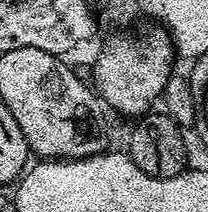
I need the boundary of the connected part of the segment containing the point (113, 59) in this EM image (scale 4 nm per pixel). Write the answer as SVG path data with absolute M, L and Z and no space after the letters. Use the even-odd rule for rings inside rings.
M157 26L139 38L131 38L129 36L117 36L111 39L107 45L105 45L99 52L94 64L93 64L93 78L91 77L92 85L98 94L98 97L102 100L102 103L109 109L109 107L113 108L115 111L125 115L131 116L130 118L140 117L144 113L148 113L150 111L150 106L153 102L154 104L160 99L161 92L163 88L166 86L166 82L169 79L170 75L173 73L175 66L173 66L173 58L175 59L176 50L173 47L173 42L169 38L168 31L165 30L164 27Z

